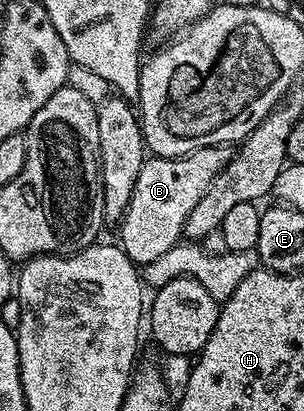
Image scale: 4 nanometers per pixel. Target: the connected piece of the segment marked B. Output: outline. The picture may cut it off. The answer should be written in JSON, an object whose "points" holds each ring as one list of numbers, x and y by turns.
{"points":[[216,144,215,146,203,146,185,156,153,156,146,159,139,170,139,178,135,178,131,202,125,208,125,213,119,221,119,227,121,227,119,247,132,258,134,264,144,266,155,262,155,258,167,254,167,250,171,250,179,243,191,210,195,210,199,198,203,198,203,194,207,194,207,186,211,186,211,182,215,182,215,178,228,166,233,154,234,149,230,145]]}

